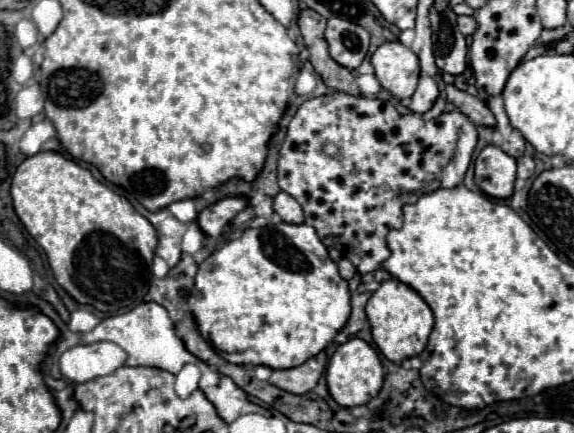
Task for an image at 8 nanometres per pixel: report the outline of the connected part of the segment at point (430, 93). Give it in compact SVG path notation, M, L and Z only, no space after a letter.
M422 75L418 81L418 87L410 99L408 109L414 113L426 113L428 109L432 109L434 101L438 99L438 83L434 79L430 79L428 75Z

